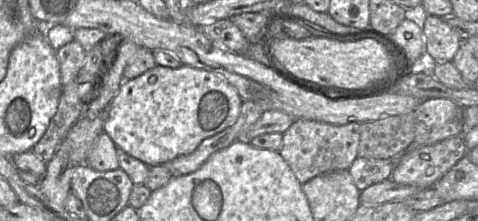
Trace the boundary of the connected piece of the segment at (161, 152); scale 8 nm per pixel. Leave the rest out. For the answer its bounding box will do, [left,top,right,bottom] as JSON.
[104,65,243,166]

